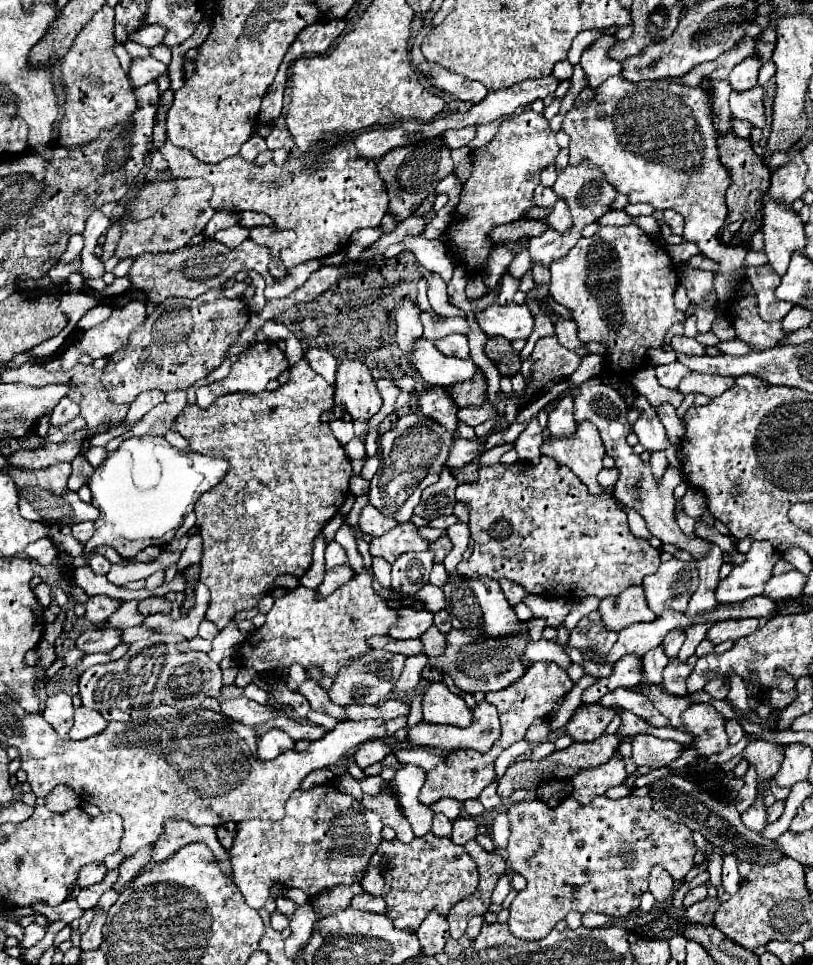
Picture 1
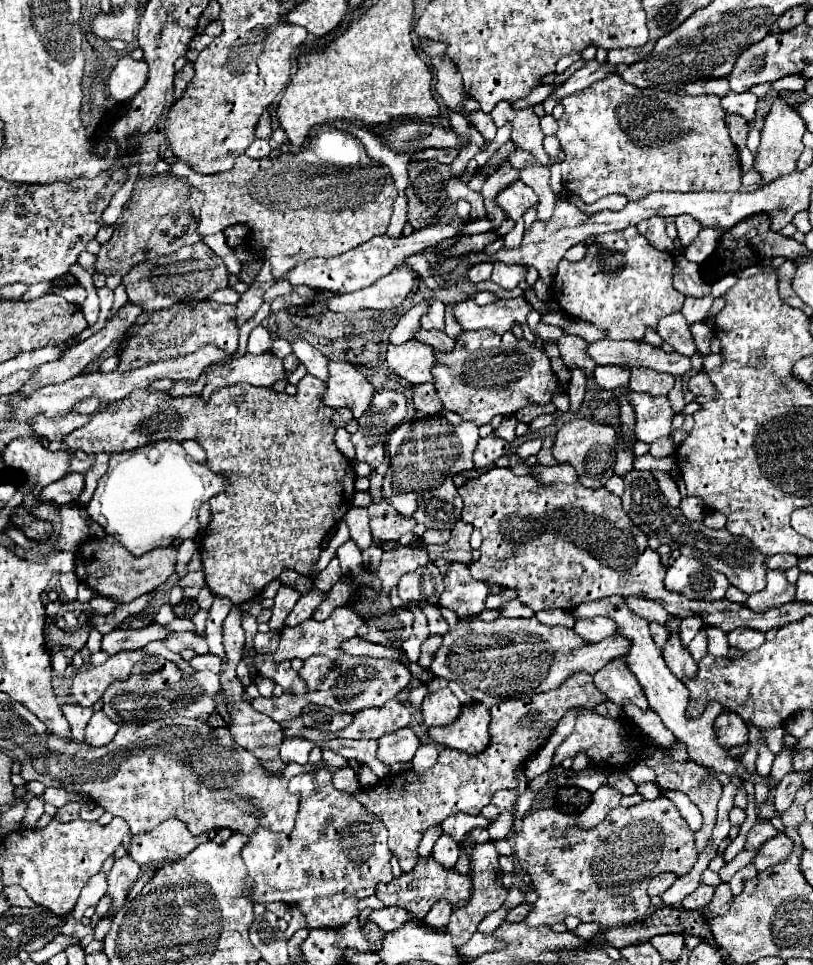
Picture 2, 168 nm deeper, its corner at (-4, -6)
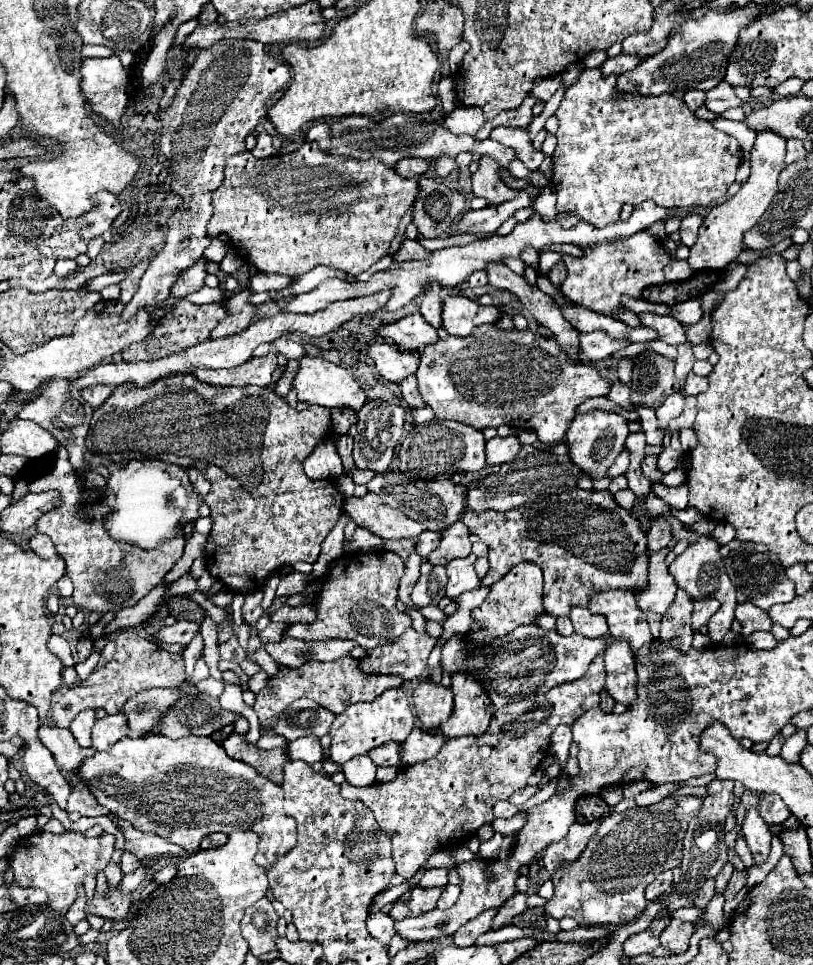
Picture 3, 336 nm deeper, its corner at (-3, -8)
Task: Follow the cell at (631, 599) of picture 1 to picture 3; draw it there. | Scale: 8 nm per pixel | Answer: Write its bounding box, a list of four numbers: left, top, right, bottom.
[636,548,676,614]

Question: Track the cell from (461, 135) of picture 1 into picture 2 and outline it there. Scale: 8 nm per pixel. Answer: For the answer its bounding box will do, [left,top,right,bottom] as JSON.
[415,148,459,164]

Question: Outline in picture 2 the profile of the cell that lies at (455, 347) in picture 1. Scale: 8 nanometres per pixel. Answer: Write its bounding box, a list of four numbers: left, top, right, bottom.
[415,328,455,352]

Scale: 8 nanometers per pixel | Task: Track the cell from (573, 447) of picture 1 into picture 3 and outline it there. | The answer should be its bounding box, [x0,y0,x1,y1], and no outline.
[566,410,628,490]

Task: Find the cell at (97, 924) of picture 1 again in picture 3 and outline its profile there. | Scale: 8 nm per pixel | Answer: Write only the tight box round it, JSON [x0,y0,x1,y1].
[120,852,142,874]

